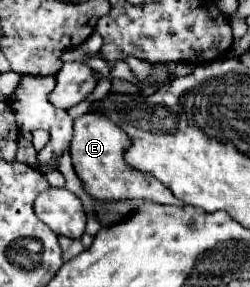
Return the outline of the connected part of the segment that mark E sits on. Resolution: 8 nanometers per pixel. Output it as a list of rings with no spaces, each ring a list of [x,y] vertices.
[[[84,114],[74,120],[74,136],[72,136],[72,162],[74,170],[86,186],[86,192],[98,200],[152,200],[156,204],[176,204],[184,206],[174,194],[152,174],[144,174],[140,170],[132,170],[124,162],[124,150],[128,148],[128,134],[120,130],[110,118],[102,114]]]

